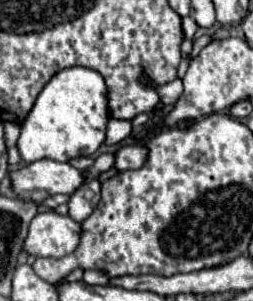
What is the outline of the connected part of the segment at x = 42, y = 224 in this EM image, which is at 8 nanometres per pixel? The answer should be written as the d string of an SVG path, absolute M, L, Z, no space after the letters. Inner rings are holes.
M45 211L33 217L23 251L33 257L65 257L79 245L81 225L69 215Z

